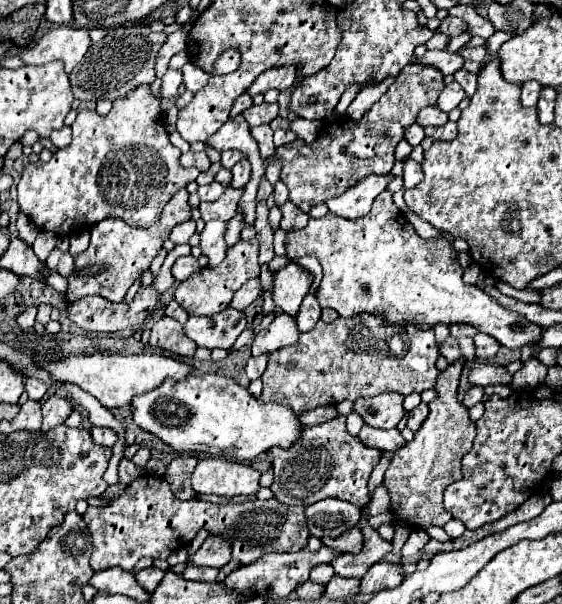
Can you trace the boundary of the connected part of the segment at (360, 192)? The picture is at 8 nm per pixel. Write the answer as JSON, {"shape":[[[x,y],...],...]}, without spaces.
{"shape":[[[368,174],[362,178],[358,184],[348,188],[340,196],[332,196],[326,200],[326,206],[330,212],[342,216],[342,218],[358,218],[366,216],[370,212],[374,198],[386,188],[386,184],[392,180],[392,174],[388,176],[378,176],[378,174]]]}

